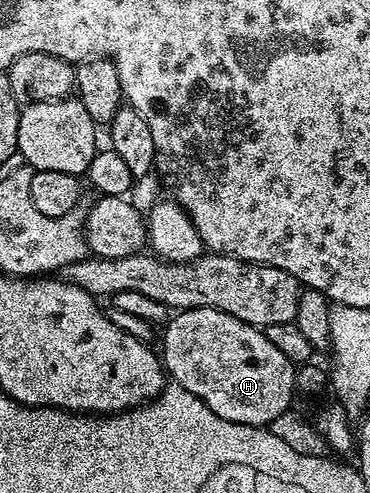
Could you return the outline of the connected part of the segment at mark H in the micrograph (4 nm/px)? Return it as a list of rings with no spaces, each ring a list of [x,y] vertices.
[[[182,309],[163,326],[162,332],[164,332],[162,365],[167,376],[175,384],[190,391],[190,395],[202,399],[202,403],[206,403],[206,407],[210,407],[214,415],[230,423],[268,427],[272,420],[293,408],[292,396],[297,396],[298,393],[297,366],[293,365],[290,359],[286,359],[286,355],[282,355],[282,351],[278,351],[274,343],[270,343],[263,328],[242,323],[242,319],[226,315],[226,311]]]

